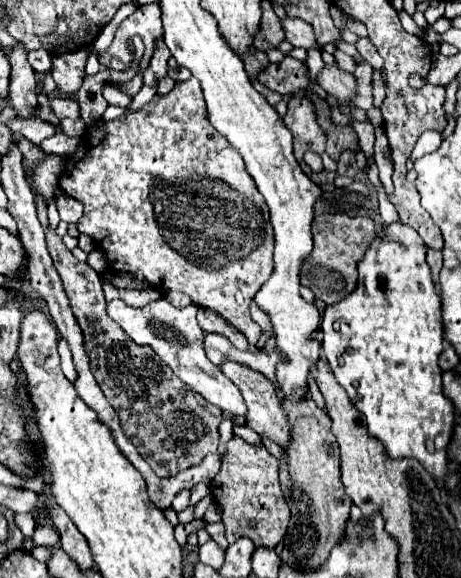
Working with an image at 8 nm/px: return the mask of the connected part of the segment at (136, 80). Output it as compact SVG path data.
M135 75L131 81L117 85L119 91L123 91L123 93L127 93L127 95L131 95L131 97L135 97L135 95L141 91L141 87L143 87L143 79L141 79L141 75Z

